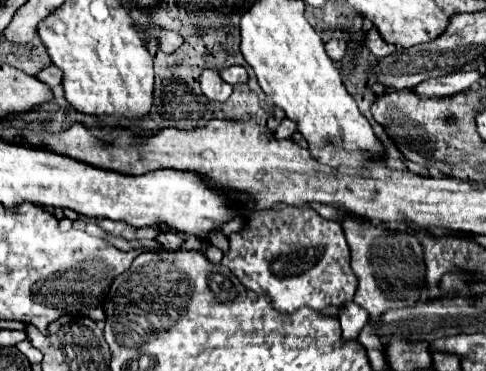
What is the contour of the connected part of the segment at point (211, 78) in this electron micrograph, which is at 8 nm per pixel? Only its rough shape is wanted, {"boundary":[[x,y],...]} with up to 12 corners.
{"boundary":[[217,69],[201,73],[201,91],[211,101],[225,101],[233,85]]}

